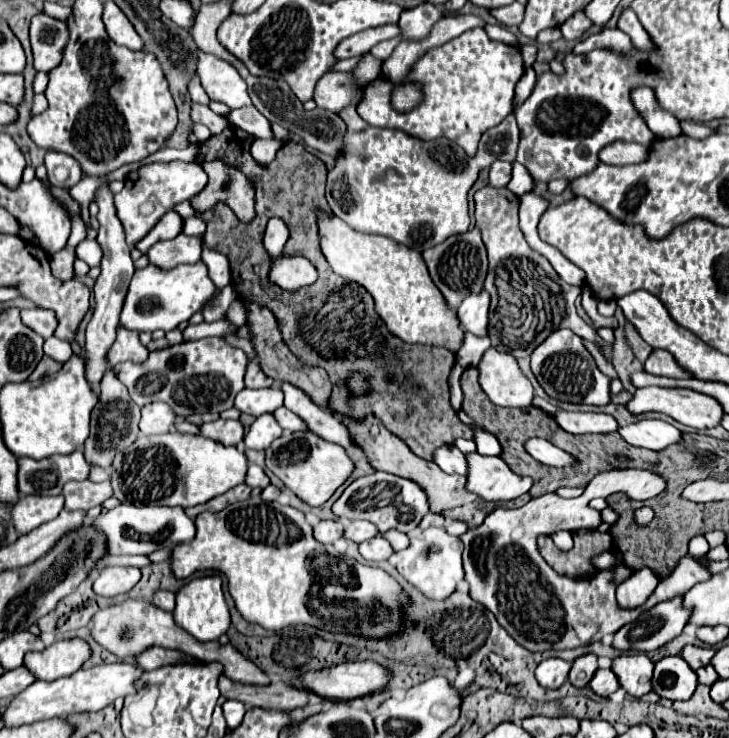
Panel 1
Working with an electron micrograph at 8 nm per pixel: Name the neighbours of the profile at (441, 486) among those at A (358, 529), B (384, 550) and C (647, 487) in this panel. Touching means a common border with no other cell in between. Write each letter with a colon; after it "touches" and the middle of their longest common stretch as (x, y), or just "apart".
A: apart
B: apart
C: touches (501, 507)

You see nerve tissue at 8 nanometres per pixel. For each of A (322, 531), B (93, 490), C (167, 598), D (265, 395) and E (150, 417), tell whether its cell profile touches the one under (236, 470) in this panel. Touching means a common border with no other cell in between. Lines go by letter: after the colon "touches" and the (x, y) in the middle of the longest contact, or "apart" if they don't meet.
A: apart
B: touches (111, 487)
C: apart
D: apart
E: touches (157, 434)

